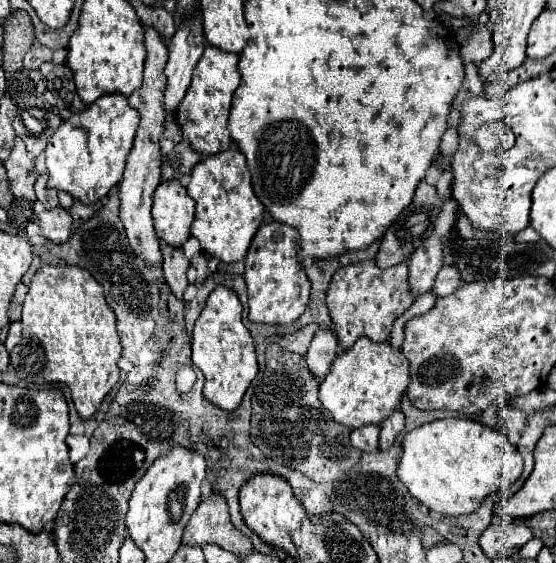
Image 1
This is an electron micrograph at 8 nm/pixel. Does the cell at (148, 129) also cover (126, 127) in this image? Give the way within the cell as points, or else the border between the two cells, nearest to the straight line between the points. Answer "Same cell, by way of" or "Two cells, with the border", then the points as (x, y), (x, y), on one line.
Two cells, with the border (118, 186), (121, 183), (128, 155), (134, 144), (136, 129), (138, 129), (140, 122), (139, 113), (128, 103), (127, 98)

